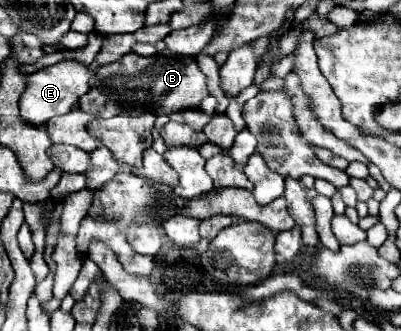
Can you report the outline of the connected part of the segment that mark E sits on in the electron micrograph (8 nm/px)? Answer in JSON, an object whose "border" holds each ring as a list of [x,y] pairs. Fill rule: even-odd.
{"border":[[[63,60],[59,64],[53,64],[43,70],[33,72],[33,74],[27,74],[27,88],[19,100],[21,118],[31,126],[43,126],[49,118],[67,114],[71,108],[77,106],[79,96],[89,90],[91,76],[93,76],[93,72],[75,60]]]}

